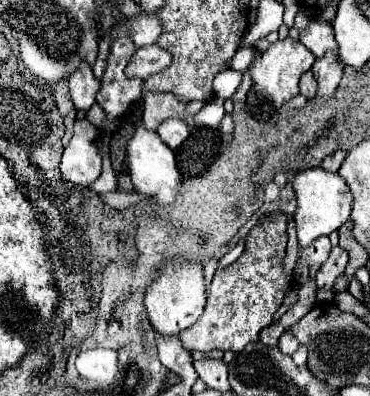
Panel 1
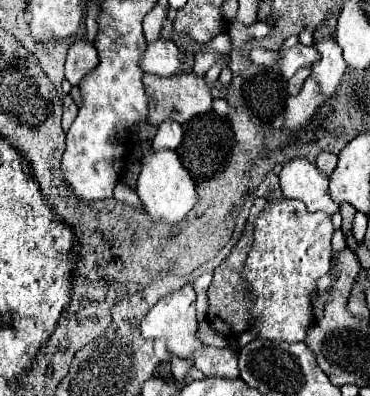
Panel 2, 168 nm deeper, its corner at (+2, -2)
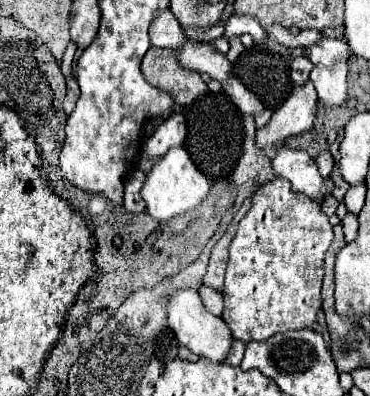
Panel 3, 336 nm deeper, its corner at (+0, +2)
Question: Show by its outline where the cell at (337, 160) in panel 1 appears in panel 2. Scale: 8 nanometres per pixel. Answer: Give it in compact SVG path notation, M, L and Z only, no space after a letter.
M323 152L323 154L319 154L317 156L317 168L323 172L323 174L331 174L333 170L335 170L335 166L337 166L337 154L331 154L331 152Z

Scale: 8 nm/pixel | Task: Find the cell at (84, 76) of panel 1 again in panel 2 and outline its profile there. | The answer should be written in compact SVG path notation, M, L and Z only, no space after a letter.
M79 38L71 42L67 62L65 62L65 78L71 82L71 86L77 86L79 80L97 66L97 50L87 38Z

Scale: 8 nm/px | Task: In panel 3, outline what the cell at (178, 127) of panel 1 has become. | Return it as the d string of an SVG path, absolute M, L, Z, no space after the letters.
M173 114L153 132L153 136L149 138L149 142L145 146L145 152L149 156L159 158L159 156L167 154L169 148L181 146L185 140L185 134L187 134L187 126L185 126L183 114Z

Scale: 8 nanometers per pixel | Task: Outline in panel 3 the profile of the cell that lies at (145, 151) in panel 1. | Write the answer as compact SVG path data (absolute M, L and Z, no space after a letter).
M171 148L147 174L145 184L141 188L141 198L147 204L147 214L157 220L169 220L177 214L183 214L195 208L209 192L209 180L195 168L185 148Z

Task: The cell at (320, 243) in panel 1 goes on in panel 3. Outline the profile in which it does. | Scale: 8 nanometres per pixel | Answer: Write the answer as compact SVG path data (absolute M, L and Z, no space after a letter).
M275 178L263 184L253 196L253 208L239 222L239 230L229 248L229 262L225 274L225 310L223 320L233 332L235 340L251 342L265 340L269 336L309 328L321 308L321 282L325 276L325 252L333 242L333 228L329 218L321 212L321 204L313 202L301 192L293 192L285 178Z

